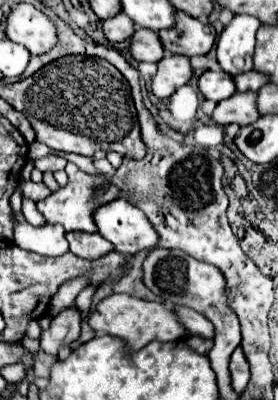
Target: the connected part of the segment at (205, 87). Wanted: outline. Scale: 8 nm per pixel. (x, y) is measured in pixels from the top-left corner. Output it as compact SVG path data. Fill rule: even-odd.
M204 71L198 79L198 89L210 101L222 101L236 93L234 77L224 71Z

